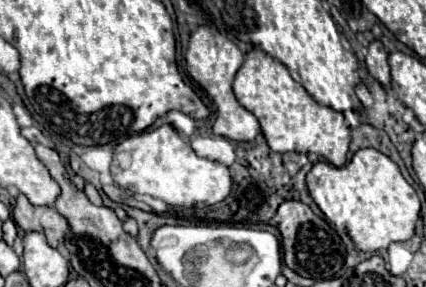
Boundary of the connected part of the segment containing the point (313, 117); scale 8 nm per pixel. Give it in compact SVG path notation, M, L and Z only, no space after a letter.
M257 47L251 49L245 55L245 61L235 75L233 93L237 101L257 117L261 125L261 133L265 135L267 145L273 151L317 153L337 167L345 165L351 143L351 129L345 123L343 113L317 103L307 93L307 89L291 77L289 69L281 61L271 59L271 55L267 55Z

